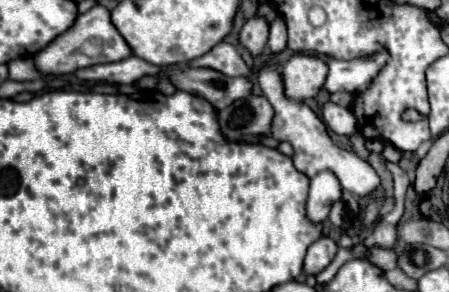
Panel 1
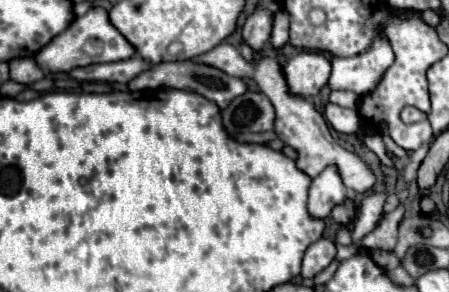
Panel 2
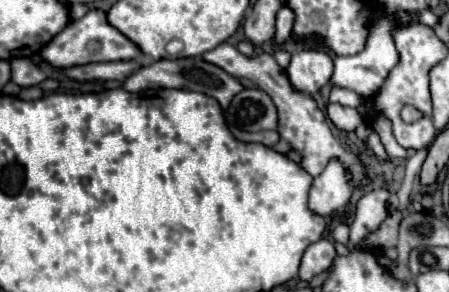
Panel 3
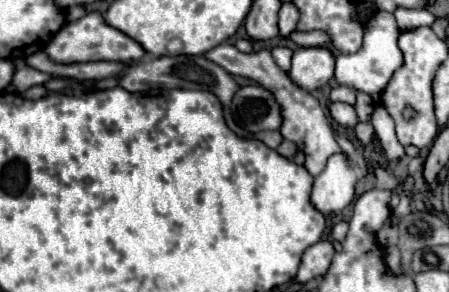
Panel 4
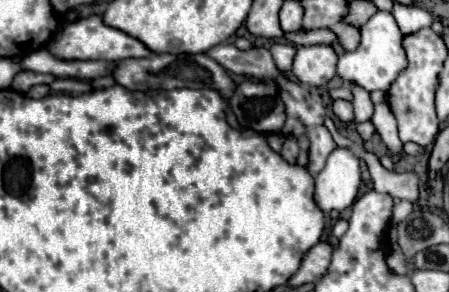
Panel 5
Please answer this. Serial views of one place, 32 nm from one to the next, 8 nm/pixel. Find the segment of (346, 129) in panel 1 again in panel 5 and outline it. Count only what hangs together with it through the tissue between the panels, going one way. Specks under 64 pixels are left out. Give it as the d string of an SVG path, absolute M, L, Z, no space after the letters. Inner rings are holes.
M334 100L334 112L342 122L352 122L352 102L350 100Z

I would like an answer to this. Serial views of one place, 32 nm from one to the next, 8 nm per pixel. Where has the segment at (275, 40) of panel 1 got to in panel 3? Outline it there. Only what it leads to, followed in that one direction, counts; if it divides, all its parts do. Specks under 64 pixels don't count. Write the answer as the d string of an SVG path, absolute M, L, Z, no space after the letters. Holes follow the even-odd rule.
M284 4L284 6L278 10L278 16L276 16L276 36L274 36L274 40L276 40L278 44L282 44L284 40L290 38L294 18L296 18L296 14L292 12L292 8L288 8L288 4Z

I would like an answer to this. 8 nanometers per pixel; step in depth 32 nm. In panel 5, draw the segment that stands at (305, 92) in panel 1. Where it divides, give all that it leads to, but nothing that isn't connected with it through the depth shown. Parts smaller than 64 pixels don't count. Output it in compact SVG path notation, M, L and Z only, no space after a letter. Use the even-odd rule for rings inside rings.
M328 44L300 46L294 58L294 76L308 86L324 86L336 76L338 54Z

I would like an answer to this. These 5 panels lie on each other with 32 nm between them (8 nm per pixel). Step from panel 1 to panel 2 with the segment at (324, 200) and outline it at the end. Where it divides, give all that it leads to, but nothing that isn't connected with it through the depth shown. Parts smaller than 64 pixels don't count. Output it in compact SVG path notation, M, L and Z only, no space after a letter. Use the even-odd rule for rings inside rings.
M328 166L324 172L320 172L310 186L308 196L308 212L314 218L326 218L336 204L344 204L348 198L348 188L344 186L344 180L336 166Z

